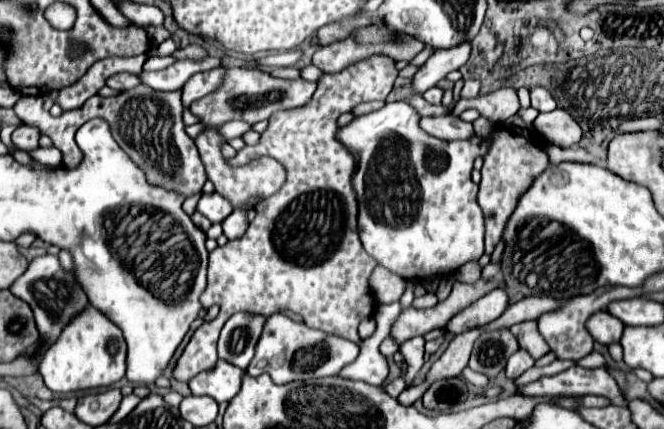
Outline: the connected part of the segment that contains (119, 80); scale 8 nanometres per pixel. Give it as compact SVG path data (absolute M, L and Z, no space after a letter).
M126 72L114 74L114 76L108 78L108 86L114 88L114 90L130 90L130 88L134 88L134 86L138 86L138 84L140 84L138 76L126 74Z

